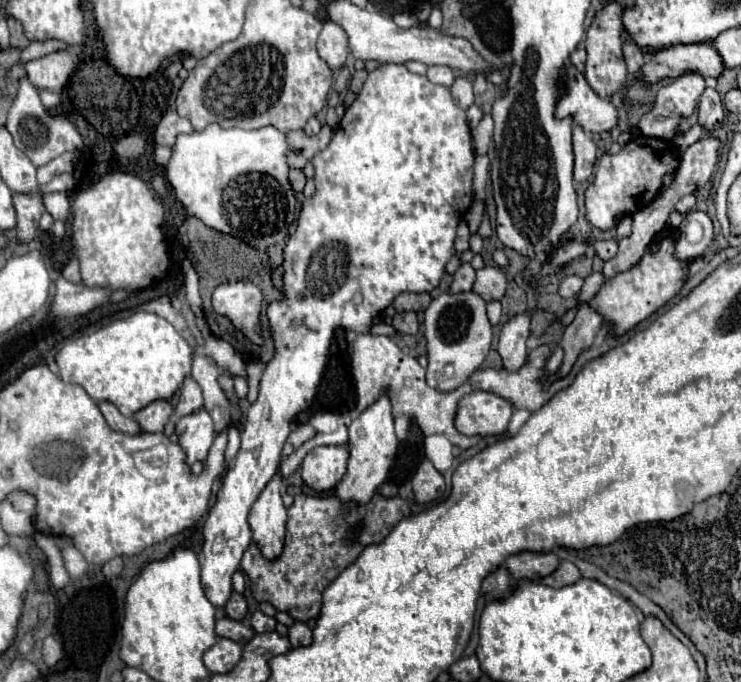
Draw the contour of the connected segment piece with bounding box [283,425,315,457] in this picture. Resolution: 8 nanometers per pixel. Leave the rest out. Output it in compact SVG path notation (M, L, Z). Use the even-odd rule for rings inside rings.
M299 425L295 431L291 431L289 439L285 441L285 447L283 447L283 457L289 457L293 451L297 451L309 437L315 435L315 429L309 427L309 425Z

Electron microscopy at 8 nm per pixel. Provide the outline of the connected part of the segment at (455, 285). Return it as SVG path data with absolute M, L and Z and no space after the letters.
M463 263L457 273L453 275L453 283L449 287L449 293L463 293L463 291L471 291L475 283L475 269L469 263Z

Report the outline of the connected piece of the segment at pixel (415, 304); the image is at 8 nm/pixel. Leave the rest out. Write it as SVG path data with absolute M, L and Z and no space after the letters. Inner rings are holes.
M399 293L393 301L395 311L425 311L431 303L429 293Z

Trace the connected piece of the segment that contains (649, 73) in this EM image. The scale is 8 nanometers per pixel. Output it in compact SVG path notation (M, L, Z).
M709 43L701 45L673 45L673 49L661 49L661 53L649 53L641 65L641 81L651 85L665 77L681 77L685 73L697 73L701 77L719 77L723 63L717 51Z

